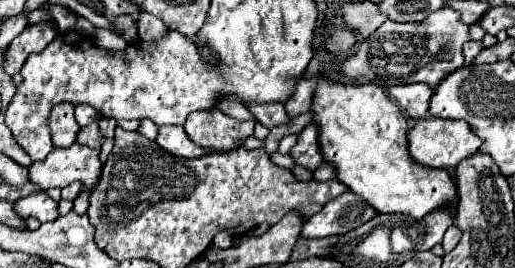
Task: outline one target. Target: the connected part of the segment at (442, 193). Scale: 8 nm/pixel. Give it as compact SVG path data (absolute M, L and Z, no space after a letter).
M327 79L319 81L319 87L313 97L313 123L319 125L319 143L325 161L333 163L337 169L337 179L345 183L353 193L363 197L377 213L401 213L413 219L423 219L435 209L451 207L457 209L459 193L455 179L447 169L431 169L415 163L407 151L407 121L401 109L373 83L365 85L341 85Z

